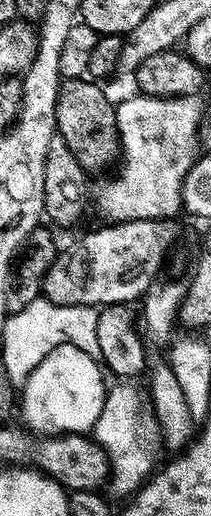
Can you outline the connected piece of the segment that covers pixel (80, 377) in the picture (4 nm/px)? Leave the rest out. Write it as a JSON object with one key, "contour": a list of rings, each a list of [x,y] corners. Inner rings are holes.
{"contour":[[[71,344],[54,348],[23,383],[18,398],[18,414],[24,417],[23,425],[40,436],[87,435],[104,407],[104,378],[106,374],[101,363],[82,348]]]}

